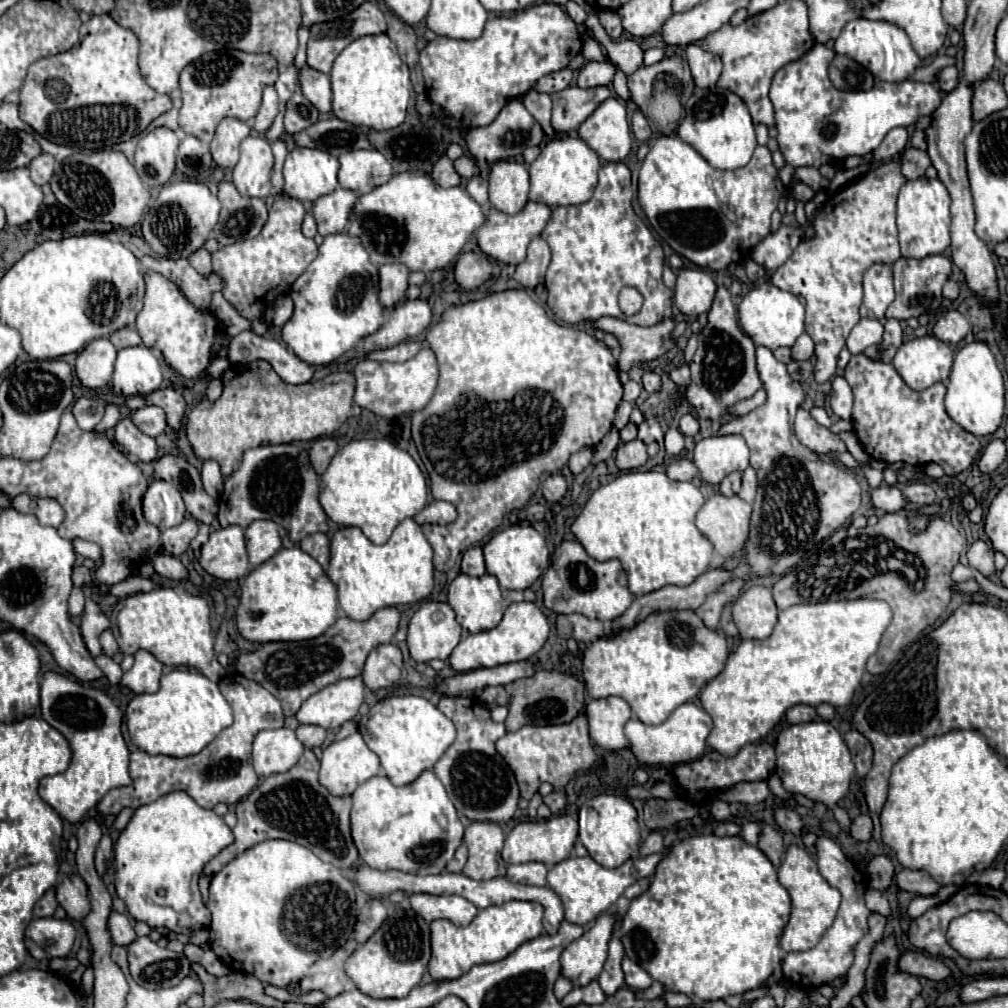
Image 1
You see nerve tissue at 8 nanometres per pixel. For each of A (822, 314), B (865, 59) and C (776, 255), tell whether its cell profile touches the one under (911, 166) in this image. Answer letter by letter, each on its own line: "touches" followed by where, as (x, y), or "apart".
A: touches (902, 170)
B: apart
C: apart

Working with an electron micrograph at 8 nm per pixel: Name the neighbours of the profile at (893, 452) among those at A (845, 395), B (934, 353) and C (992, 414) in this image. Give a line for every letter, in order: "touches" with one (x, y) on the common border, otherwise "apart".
A: touches (852, 395)
B: touches (911, 387)
C: touches (954, 420)

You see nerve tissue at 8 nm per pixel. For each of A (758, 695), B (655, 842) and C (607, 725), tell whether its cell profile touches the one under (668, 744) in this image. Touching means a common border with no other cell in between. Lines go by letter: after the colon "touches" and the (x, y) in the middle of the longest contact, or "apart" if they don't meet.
A: touches (711, 720)
B: apart
C: touches (624, 732)

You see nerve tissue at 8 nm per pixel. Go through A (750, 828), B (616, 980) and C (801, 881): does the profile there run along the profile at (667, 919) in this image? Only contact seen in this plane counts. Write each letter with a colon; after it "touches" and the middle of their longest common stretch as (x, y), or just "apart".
A: touches (745, 841)
B: touches (622, 943)
C: touches (789, 913)

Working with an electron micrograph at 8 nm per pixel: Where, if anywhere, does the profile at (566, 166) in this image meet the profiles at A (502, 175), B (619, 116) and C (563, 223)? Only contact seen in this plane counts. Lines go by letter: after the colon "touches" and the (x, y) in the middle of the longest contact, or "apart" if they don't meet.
A: touches (529, 182)
B: touches (588, 146)
C: touches (590, 196)

